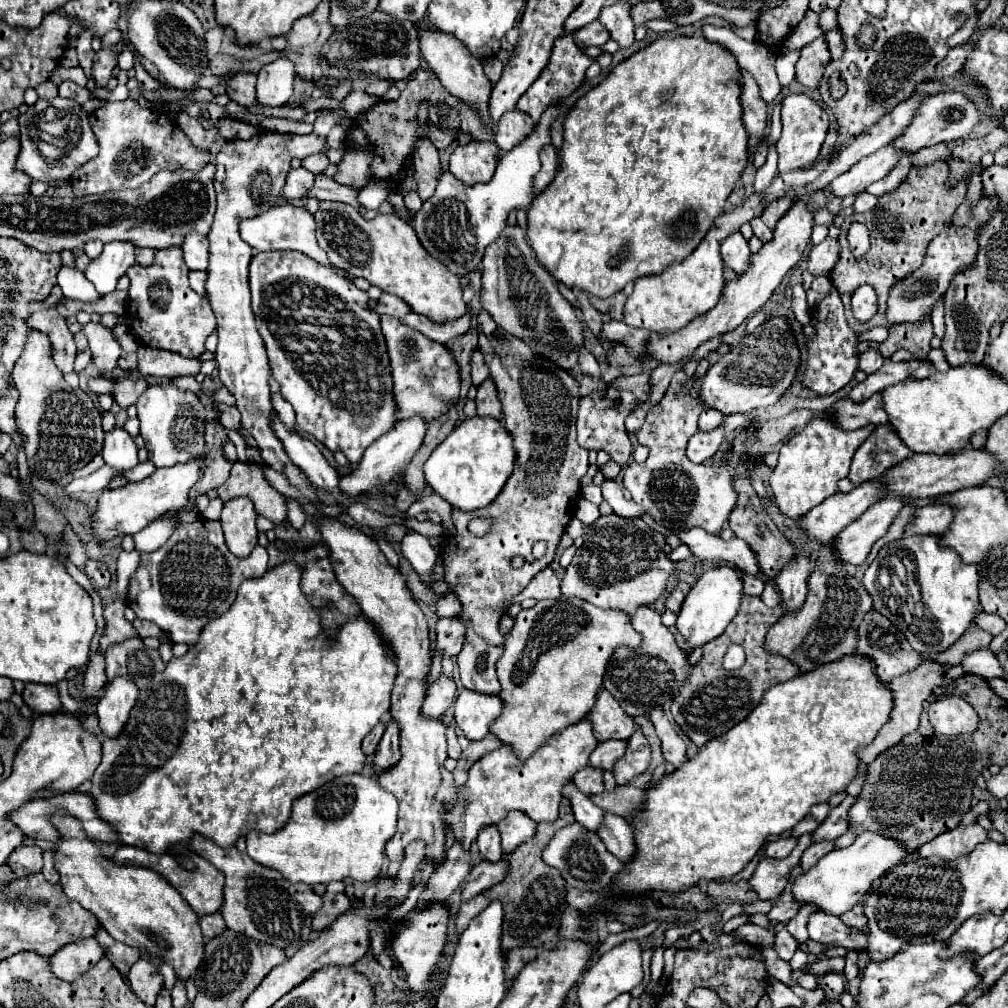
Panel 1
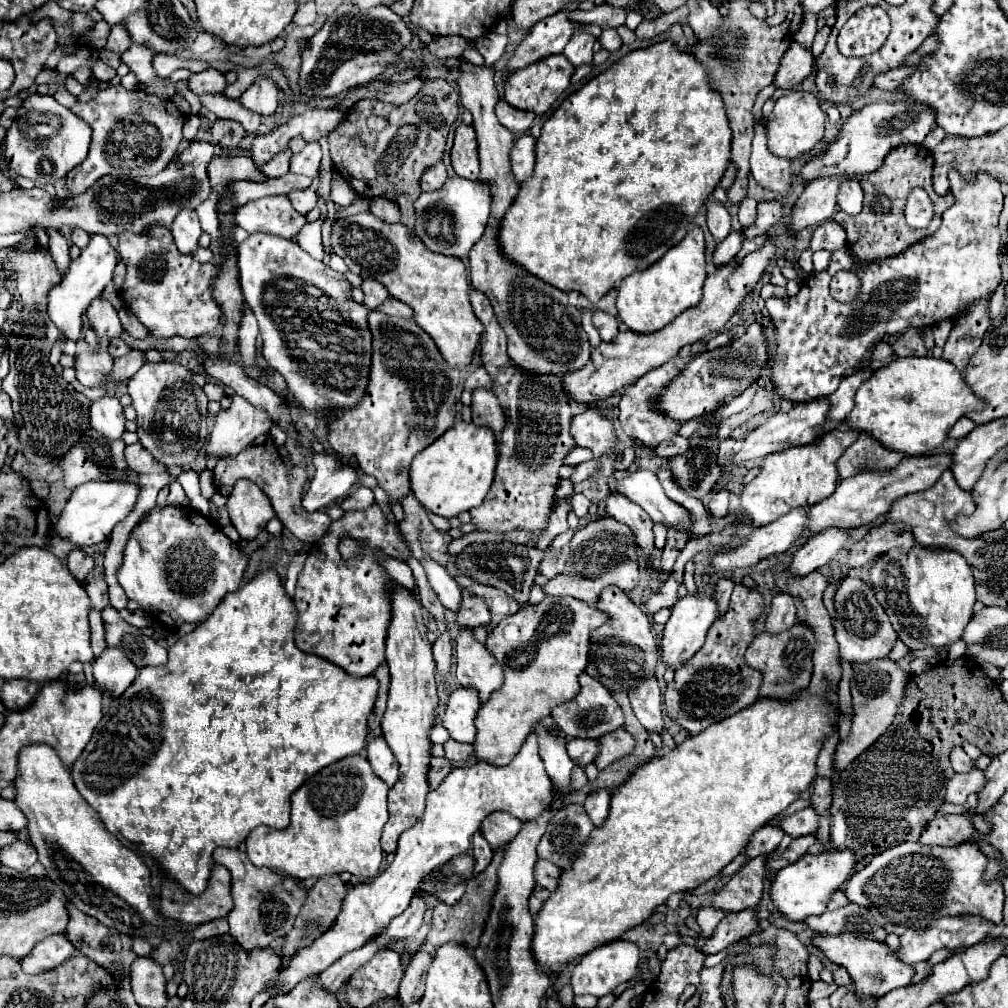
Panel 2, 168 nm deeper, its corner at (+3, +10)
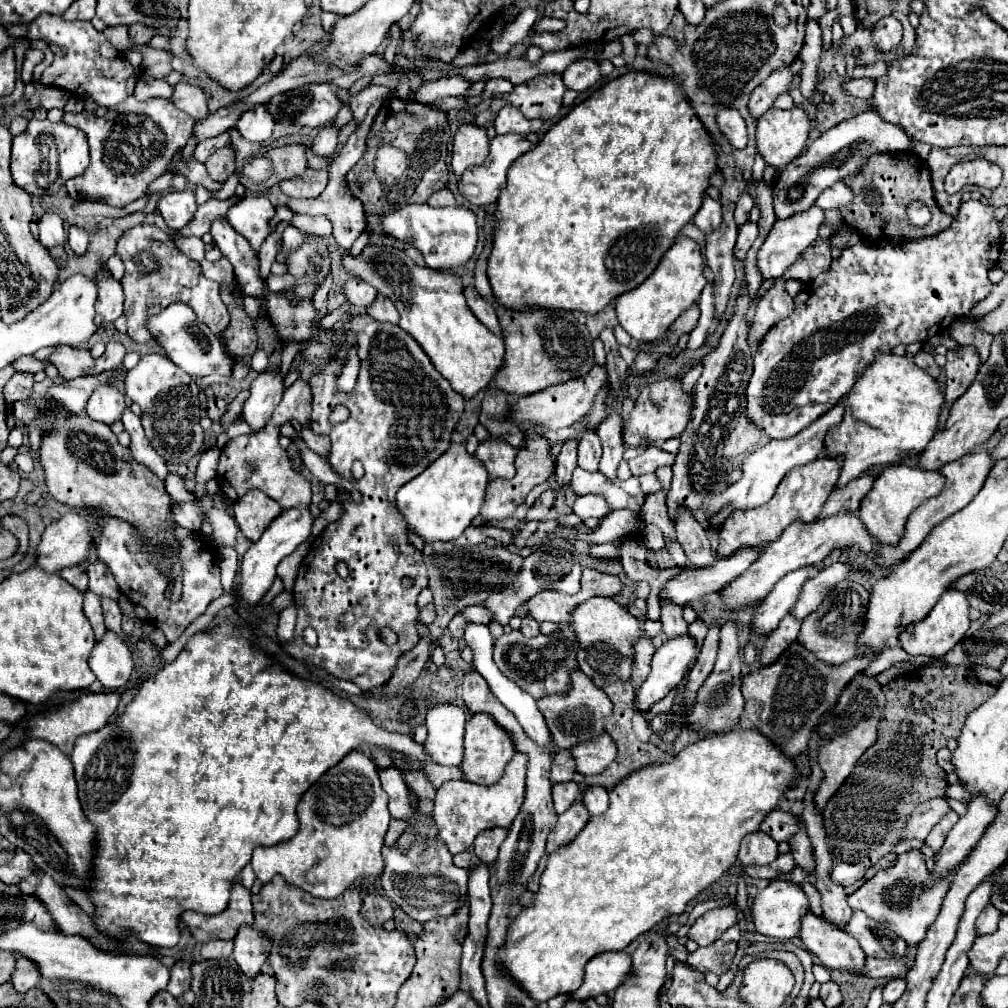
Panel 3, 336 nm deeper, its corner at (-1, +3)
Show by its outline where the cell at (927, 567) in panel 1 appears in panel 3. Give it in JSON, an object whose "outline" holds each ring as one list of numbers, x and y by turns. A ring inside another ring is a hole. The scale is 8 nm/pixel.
{"outline":[[946,589,946,593,940,597,938,605,932,607,932,613,924,617,924,621,916,621,916,625,908,625,898,639,902,647,910,655,928,655,928,657,944,657,954,645,958,645,964,637,964,633,970,629,970,617,968,617,970,605,966,593,960,593,958,589]]}

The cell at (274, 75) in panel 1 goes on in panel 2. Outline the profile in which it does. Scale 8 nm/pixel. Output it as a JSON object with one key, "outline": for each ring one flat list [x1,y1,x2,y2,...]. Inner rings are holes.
{"outline":[[260,78,254,86,250,86,242,96,240,96,240,104,260,116,270,116,274,114,276,106,278,106,278,88,272,80,268,78]]}

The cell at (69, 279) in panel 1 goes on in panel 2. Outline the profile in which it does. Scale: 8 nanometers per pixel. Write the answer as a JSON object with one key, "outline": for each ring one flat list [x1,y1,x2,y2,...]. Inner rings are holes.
{"outline":[[46,230,46,234,48,234,48,250,50,250,50,254,56,258,56,266,64,272,64,270,68,270,68,264,70,264,70,256,68,256,68,242,66,242,66,238,58,232,58,230]]}

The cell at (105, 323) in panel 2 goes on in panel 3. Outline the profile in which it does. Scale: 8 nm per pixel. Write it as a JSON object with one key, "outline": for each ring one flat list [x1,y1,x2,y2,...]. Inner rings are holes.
{"outline":[[106,271,98,273,98,283,100,283,100,291,96,301,96,313,102,315,106,323,112,323,122,315,122,303,124,303,122,285,116,279,112,279,110,273]]}

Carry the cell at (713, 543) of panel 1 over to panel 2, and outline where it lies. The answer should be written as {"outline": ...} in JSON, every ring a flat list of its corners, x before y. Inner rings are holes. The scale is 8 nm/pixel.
{"outline":[[634,470,626,478,618,480,616,494,622,494,638,504,652,518,652,522,668,526,680,524,686,528,692,524,692,514,666,496,664,488,658,484,656,474,650,470]]}

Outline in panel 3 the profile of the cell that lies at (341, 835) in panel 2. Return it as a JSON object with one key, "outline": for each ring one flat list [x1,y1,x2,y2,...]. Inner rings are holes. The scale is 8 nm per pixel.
{"outline":[[352,751,328,769,302,795,296,813,300,827,292,839,270,847,258,845,252,853,252,869,262,883,280,873,288,883,314,897,334,899,356,879,382,873,382,845,390,823,388,795,380,787,378,769,368,755]]}

